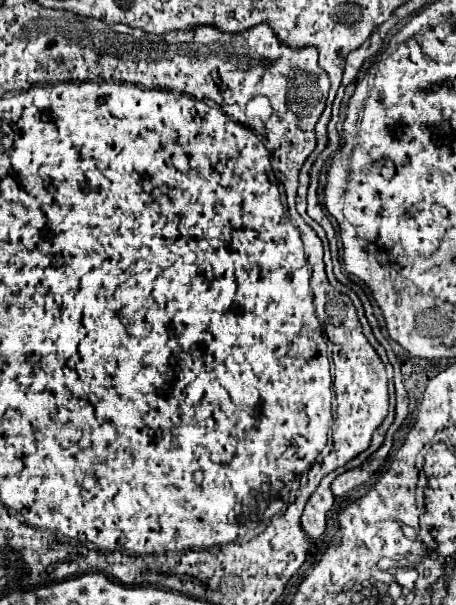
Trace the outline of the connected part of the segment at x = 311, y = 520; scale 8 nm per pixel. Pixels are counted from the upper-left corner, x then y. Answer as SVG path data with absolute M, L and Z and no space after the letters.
M336 470L332 474L328 474L316 488L316 492L310 496L304 512L302 512L302 518L300 518L300 526L304 528L304 534L308 536L308 540L314 540L318 538L324 528L326 528L326 512L332 508L334 504L334 496L330 492L330 482L344 470Z

